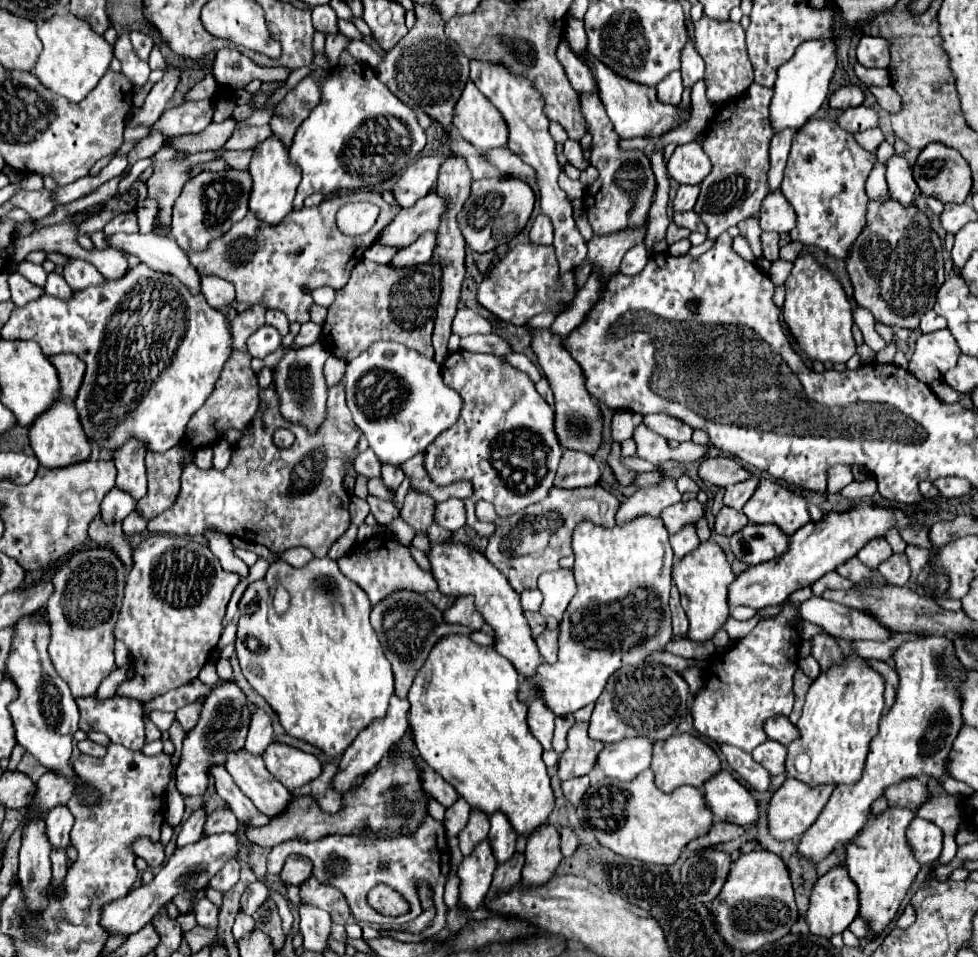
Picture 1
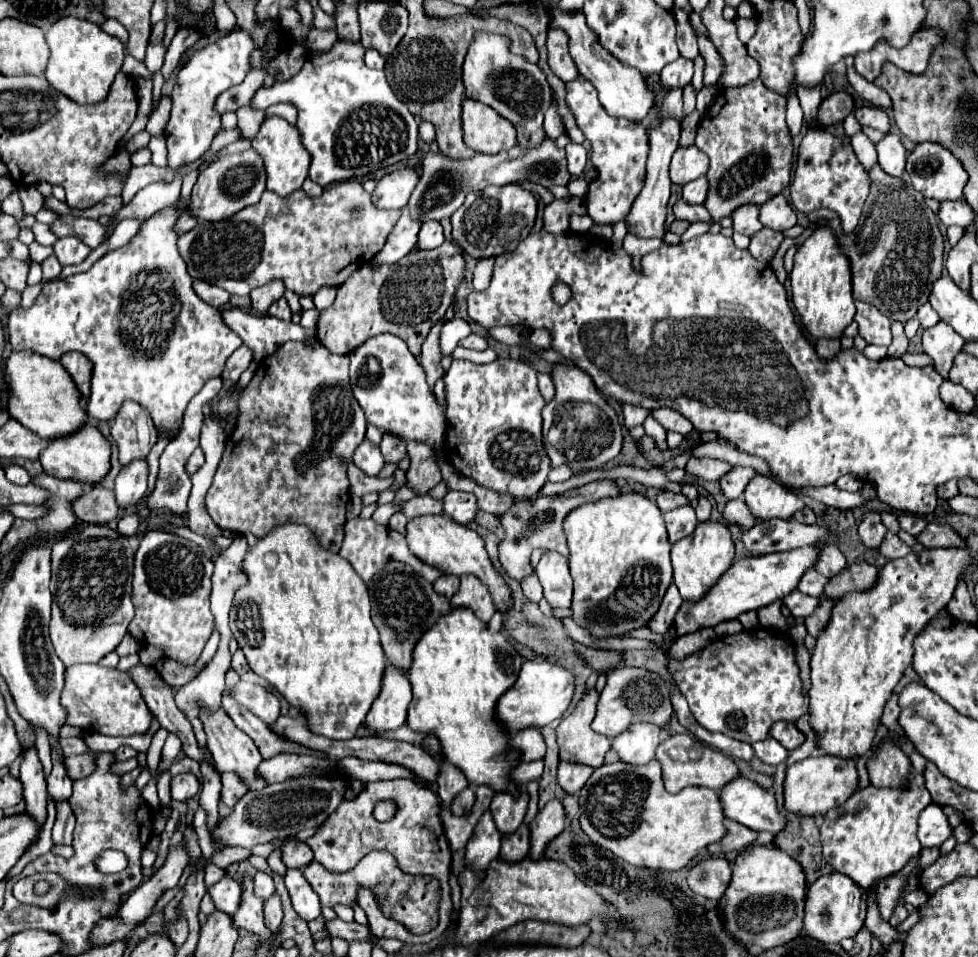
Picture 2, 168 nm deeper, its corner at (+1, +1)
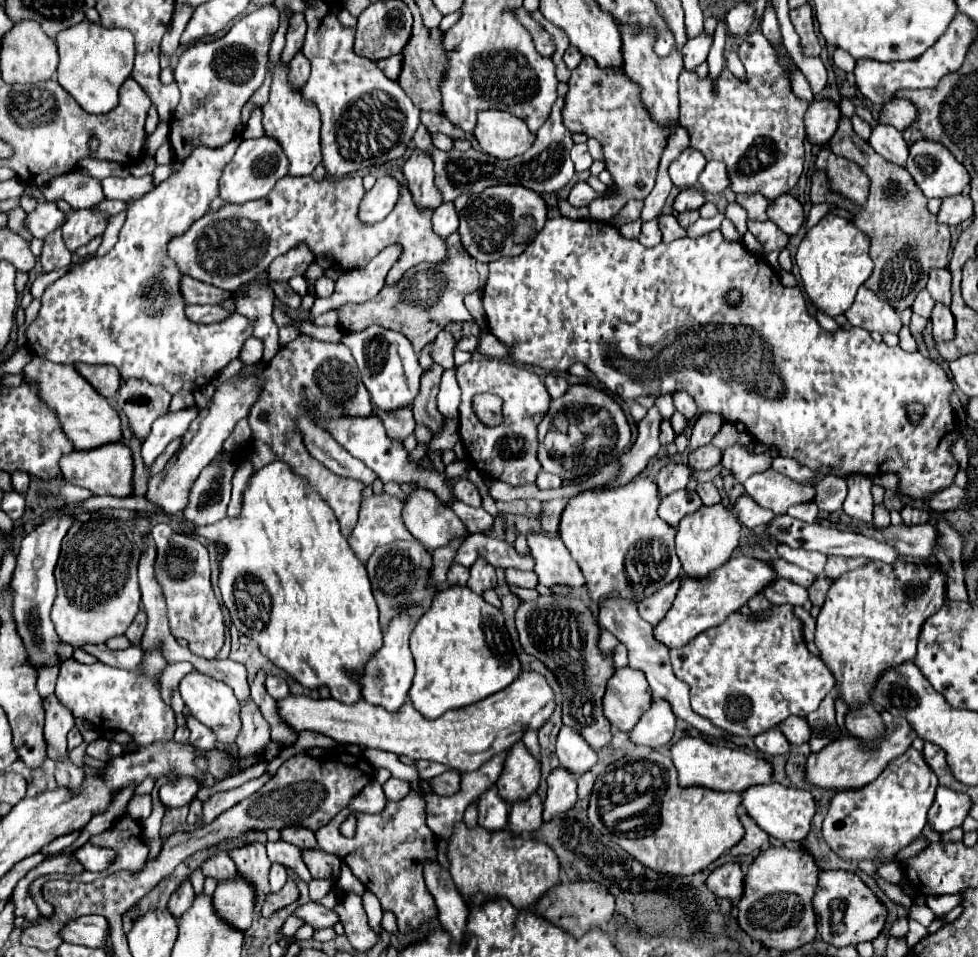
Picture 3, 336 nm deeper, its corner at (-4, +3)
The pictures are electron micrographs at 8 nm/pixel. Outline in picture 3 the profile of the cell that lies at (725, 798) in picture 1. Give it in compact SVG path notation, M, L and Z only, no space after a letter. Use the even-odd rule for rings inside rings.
M766 783L766 785L754 785L750 789L744 789L740 795L746 813L770 837L776 837L778 841L802 841L808 835L812 815L814 815L814 801L808 791L790 789L780 783Z

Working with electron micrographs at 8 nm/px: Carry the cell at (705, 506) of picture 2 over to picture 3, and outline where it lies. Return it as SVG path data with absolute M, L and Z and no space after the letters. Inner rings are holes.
M700 483L698 487L696 487L696 493L698 493L698 497L702 499L702 505L714 505L714 503L718 503L720 501L720 493L718 493L718 489L714 487L714 483Z

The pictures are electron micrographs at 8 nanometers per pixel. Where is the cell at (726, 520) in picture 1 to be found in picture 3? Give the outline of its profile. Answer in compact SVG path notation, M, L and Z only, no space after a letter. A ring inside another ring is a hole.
M742 495L736 499L734 503L734 513L738 515L740 523L744 523L748 529L758 529L758 527L766 527L770 523L770 519L774 517L774 513L770 513L768 509L762 509L752 497Z

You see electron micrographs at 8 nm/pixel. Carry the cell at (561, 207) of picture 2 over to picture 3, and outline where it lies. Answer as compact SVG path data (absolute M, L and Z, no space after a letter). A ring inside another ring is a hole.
M576 183L576 185L572 187L570 195L568 195L568 203L570 203L572 207L586 207L594 197L606 194L610 196L614 194L614 191L614 187L609 187L607 193L596 193L588 183Z

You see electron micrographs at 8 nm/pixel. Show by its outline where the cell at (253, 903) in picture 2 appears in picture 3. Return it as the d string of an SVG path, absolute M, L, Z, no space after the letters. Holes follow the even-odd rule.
M254 843L250 847L234 849L230 857L238 867L238 875L254 887L254 911L260 913L266 897L272 895L268 885L268 869L272 863L266 857L266 847L262 843Z

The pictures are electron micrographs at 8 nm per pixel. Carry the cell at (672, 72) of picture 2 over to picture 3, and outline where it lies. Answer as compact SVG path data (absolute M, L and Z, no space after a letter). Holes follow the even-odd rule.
M702 33L702 37L696 37L694 41L688 41L682 47L682 57L684 57L684 69L694 71L700 63L706 61L706 55L710 51L712 41L706 37L706 33Z

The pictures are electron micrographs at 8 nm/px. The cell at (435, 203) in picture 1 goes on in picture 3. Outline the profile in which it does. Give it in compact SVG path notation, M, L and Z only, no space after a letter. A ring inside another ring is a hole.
M556 99L552 107L552 115L548 121L538 129L534 145L524 153L514 159L496 159L490 157L482 151L468 149L468 151L458 151L456 147L450 151L440 151L432 145L430 133L424 125L418 127L414 133L414 143L418 149L428 153L434 161L434 173L436 173L436 187L442 193L442 201L454 201L456 197L470 193L482 193L486 187L492 185L524 185L526 189L532 189L536 193L556 193L558 189L566 187L570 179L574 177L574 163L570 159L570 149L572 149L572 135L562 123L562 107L564 99Z

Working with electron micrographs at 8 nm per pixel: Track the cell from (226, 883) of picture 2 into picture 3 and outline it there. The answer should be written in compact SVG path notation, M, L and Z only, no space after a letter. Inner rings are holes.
M218 853L214 855L210 861L206 861L202 865L202 873L206 877L212 877L216 881L222 881L222 879L234 879L238 873L236 873L236 865L234 861L228 857L228 853Z

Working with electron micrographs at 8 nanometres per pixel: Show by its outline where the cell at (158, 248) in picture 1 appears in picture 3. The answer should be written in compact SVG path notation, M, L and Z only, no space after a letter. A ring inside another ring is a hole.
M42 203L36 207L34 213L26 217L26 225L36 239L44 239L56 229L60 229L66 223L66 219L68 215L62 213L56 203Z

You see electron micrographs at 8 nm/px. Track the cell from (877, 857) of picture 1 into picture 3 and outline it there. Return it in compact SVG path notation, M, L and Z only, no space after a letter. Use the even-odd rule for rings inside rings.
M908 749L904 755L896 757L888 763L888 767L880 773L878 779L868 783L866 787L858 791L848 793L836 793L828 815L822 825L822 835L828 843L828 847L842 859L848 861L880 861L880 859L894 859L906 845L922 837L922 829L926 825L926 813L934 801L934 791L938 787L938 779L934 777L934 771L926 765L924 757L916 749Z

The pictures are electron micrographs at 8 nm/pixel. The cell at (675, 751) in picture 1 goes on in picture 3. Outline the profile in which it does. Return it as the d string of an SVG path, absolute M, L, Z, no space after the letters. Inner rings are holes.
M682 737L678 743L670 747L670 755L674 761L674 767L678 771L678 785L680 787L692 787L700 785L706 789L716 791L744 791L746 787L770 783L772 767L768 761L760 759L758 755L748 755L744 751L734 751L720 745L710 745L702 737Z

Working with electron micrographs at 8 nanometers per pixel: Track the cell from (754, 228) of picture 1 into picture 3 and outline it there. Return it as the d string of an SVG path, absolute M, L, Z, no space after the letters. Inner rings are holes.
M752 193L752 195L738 195L736 197L738 205L746 209L748 213L748 219L752 221L766 221L766 207L770 201L766 201L766 197L758 195L758 193Z

